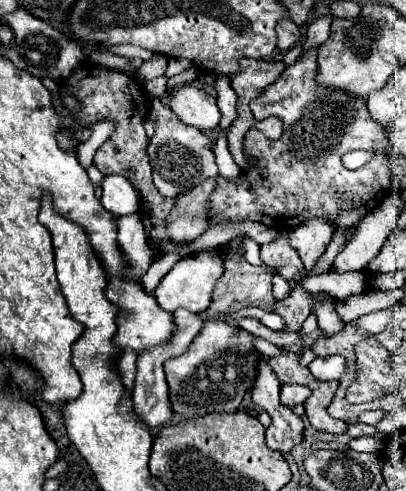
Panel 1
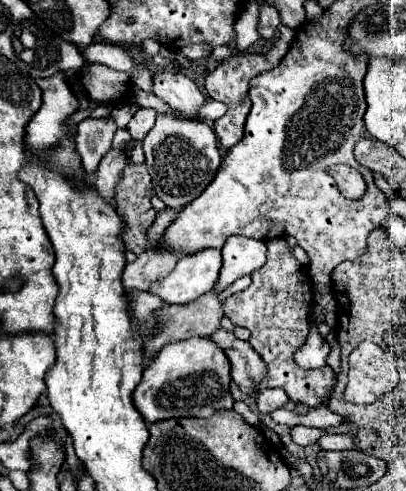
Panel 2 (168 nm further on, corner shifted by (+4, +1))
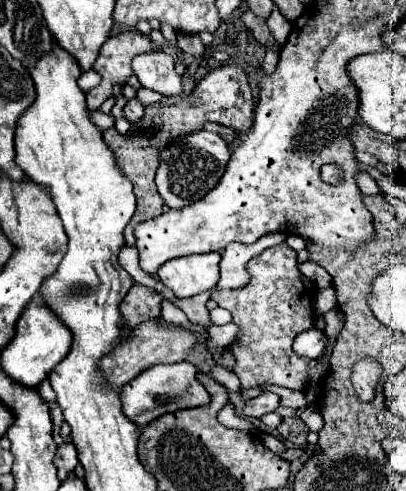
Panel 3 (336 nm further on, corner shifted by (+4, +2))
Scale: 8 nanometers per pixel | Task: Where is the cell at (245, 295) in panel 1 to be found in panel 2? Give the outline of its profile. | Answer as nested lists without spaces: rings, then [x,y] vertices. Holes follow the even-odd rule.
[[[210,291],[204,293],[200,299],[188,303],[188,305],[166,305],[156,311],[156,319],[158,319],[158,331],[154,335],[150,335],[146,339],[146,357],[154,359],[162,347],[166,347],[166,343],[176,343],[176,341],[184,341],[190,339],[194,335],[212,335],[218,327],[220,327],[220,319],[224,317],[222,311],[222,301],[218,297],[218,293]]]

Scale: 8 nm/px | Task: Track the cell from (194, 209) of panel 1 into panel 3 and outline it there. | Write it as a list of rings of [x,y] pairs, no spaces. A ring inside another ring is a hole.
[[[134,284],[132,290],[126,294],[124,302],[120,304],[120,310],[124,310],[124,318],[128,318],[128,326],[136,326],[148,318],[160,316],[164,296],[148,286]]]

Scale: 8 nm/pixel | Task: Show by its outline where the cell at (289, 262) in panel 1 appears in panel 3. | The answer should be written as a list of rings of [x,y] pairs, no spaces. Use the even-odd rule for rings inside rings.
[[[286,242],[252,258],[252,262],[248,262],[248,272],[252,276],[248,286],[212,294],[218,306],[230,310],[232,320],[240,326],[238,338],[230,346],[236,356],[234,372],[242,388],[276,384],[302,392],[308,384],[310,370],[318,362],[296,356],[292,342],[300,332],[314,326],[314,292],[318,292],[318,286],[298,270],[296,252]]]

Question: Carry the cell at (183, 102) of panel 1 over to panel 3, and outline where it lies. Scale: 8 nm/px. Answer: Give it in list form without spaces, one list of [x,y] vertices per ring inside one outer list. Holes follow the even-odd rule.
[[[154,50],[132,60],[132,70],[144,88],[150,88],[162,96],[182,94],[182,78],[174,70],[174,60],[166,52]]]

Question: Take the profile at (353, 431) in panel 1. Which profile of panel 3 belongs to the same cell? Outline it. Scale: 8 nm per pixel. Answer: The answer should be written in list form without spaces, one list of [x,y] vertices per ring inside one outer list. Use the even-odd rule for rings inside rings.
[[[296,416],[296,418],[284,418],[282,424],[278,426],[278,432],[282,434],[282,438],[286,442],[304,448],[306,446],[306,436],[308,436],[310,428]]]

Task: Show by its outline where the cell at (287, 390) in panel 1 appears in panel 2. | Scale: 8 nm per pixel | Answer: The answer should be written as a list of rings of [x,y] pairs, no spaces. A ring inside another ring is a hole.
[[[264,389],[256,397],[260,413],[272,413],[274,409],[284,407],[286,401],[288,401],[288,395],[282,389]]]

